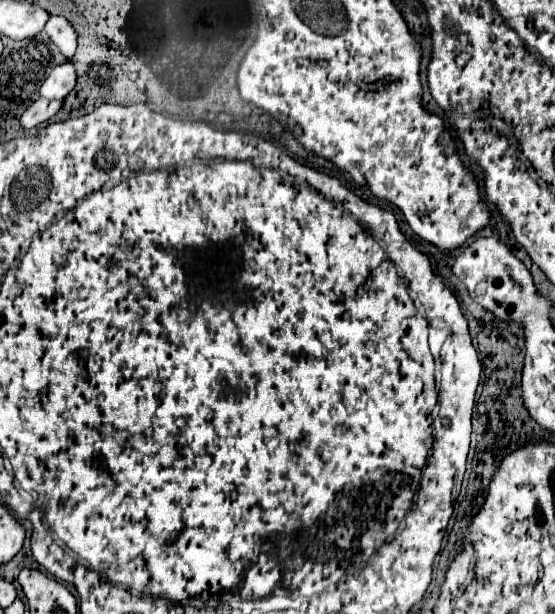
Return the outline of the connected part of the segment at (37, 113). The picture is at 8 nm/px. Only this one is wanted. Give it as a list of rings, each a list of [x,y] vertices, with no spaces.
[[[39,97],[39,99],[23,113],[23,117],[21,117],[23,129],[29,131],[29,129],[33,129],[33,127],[37,127],[37,125],[41,125],[41,123],[47,123],[47,121],[61,109],[61,105],[63,105],[63,101]]]

